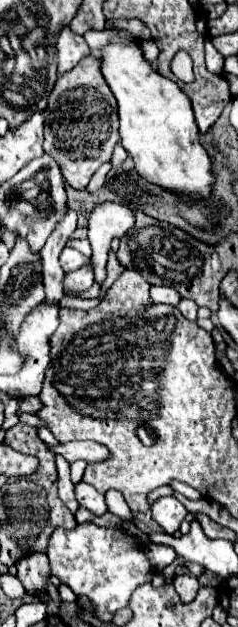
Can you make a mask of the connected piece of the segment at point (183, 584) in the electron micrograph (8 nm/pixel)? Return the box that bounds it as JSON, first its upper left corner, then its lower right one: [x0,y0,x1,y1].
[173,574,199,602]

